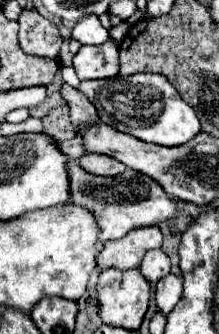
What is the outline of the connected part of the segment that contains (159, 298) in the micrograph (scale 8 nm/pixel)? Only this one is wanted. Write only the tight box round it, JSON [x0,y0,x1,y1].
[155,275,181,315]

